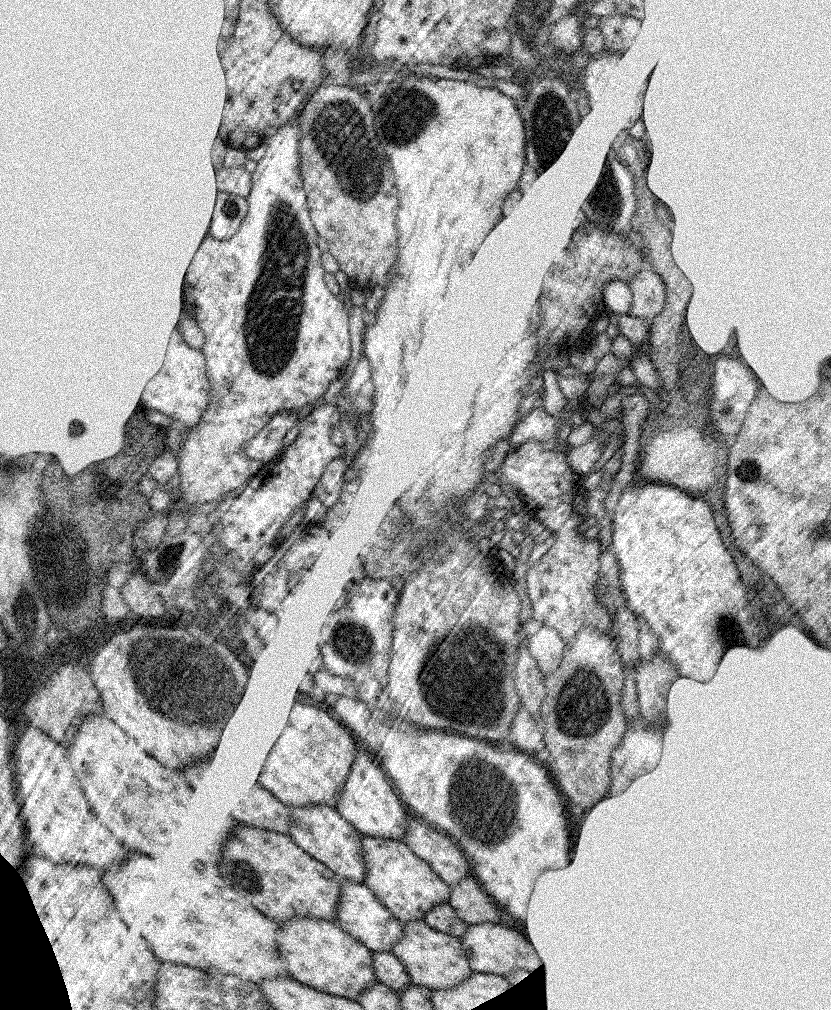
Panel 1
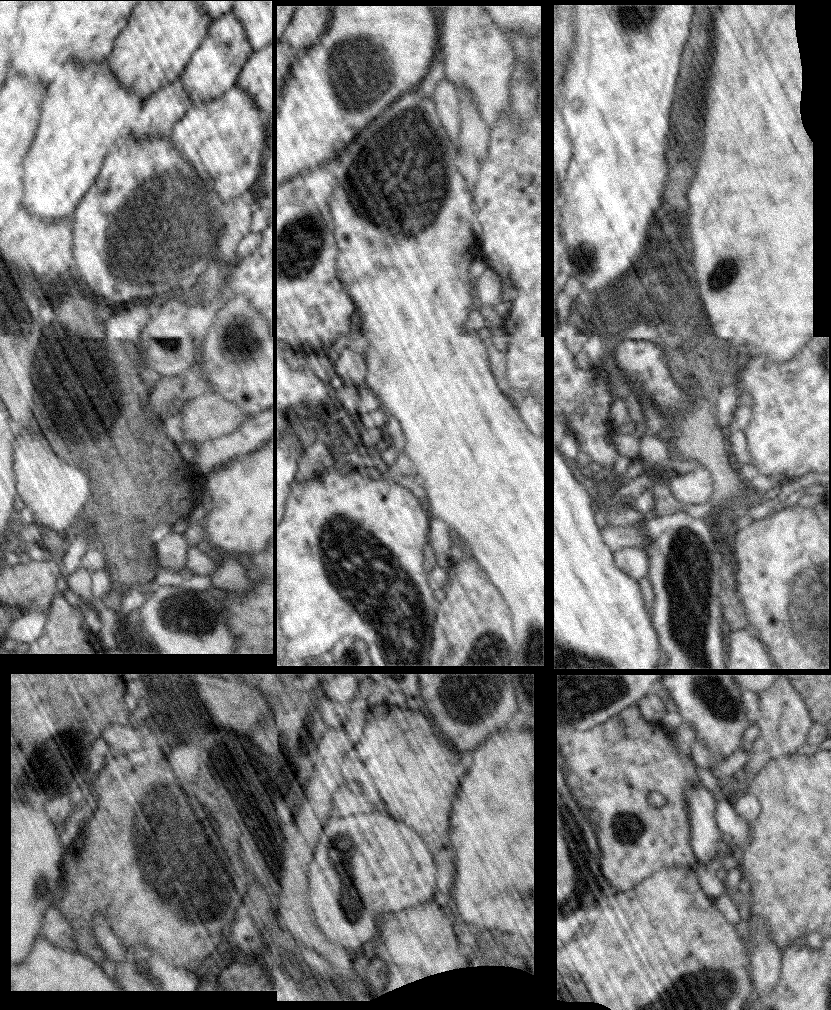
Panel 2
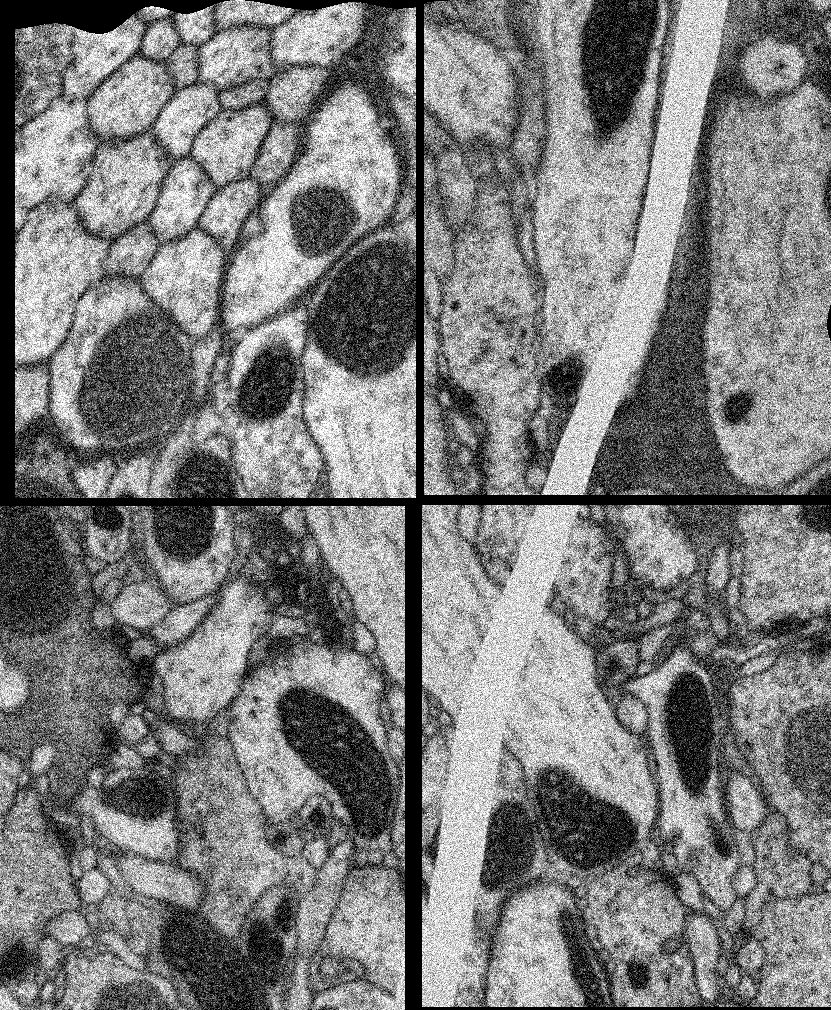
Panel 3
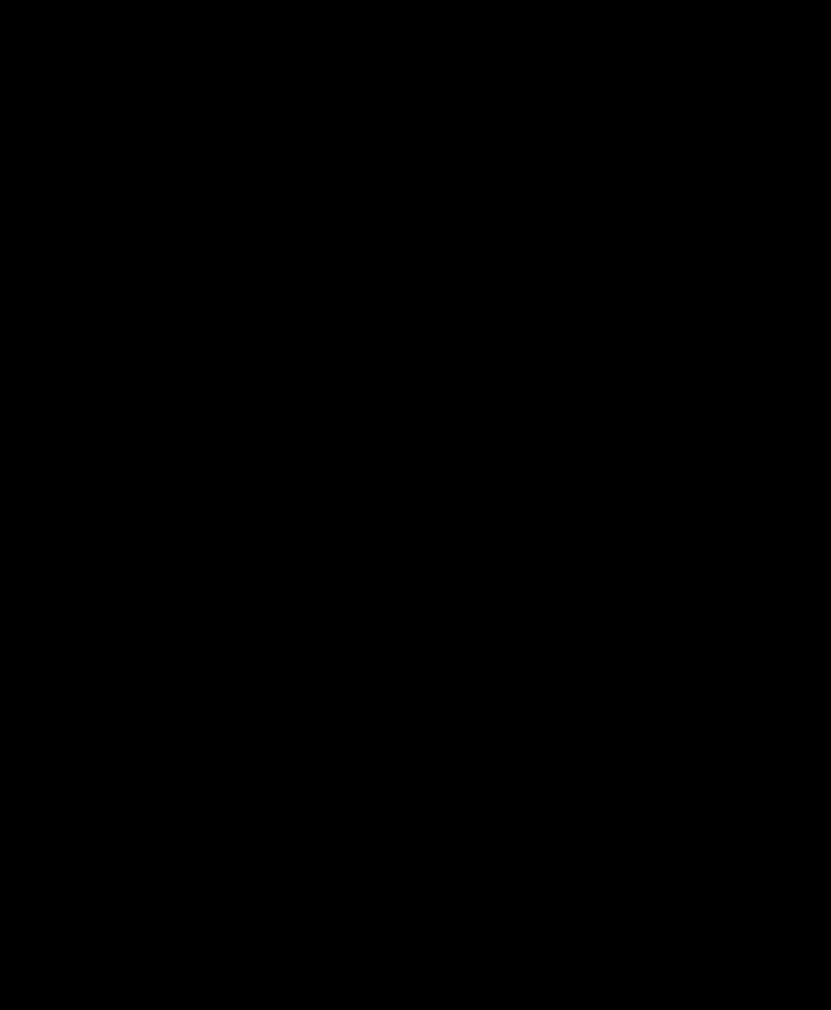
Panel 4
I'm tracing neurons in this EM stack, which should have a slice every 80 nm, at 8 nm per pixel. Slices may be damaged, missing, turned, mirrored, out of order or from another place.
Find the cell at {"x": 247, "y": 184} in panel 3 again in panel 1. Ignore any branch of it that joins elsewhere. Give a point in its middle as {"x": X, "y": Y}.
{"x": 367, "y": 800}

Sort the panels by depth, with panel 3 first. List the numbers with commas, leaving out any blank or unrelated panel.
3, 2, 1

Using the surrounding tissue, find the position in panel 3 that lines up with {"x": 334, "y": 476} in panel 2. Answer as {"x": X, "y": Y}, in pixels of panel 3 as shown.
{"x": 288, "y": 640}

